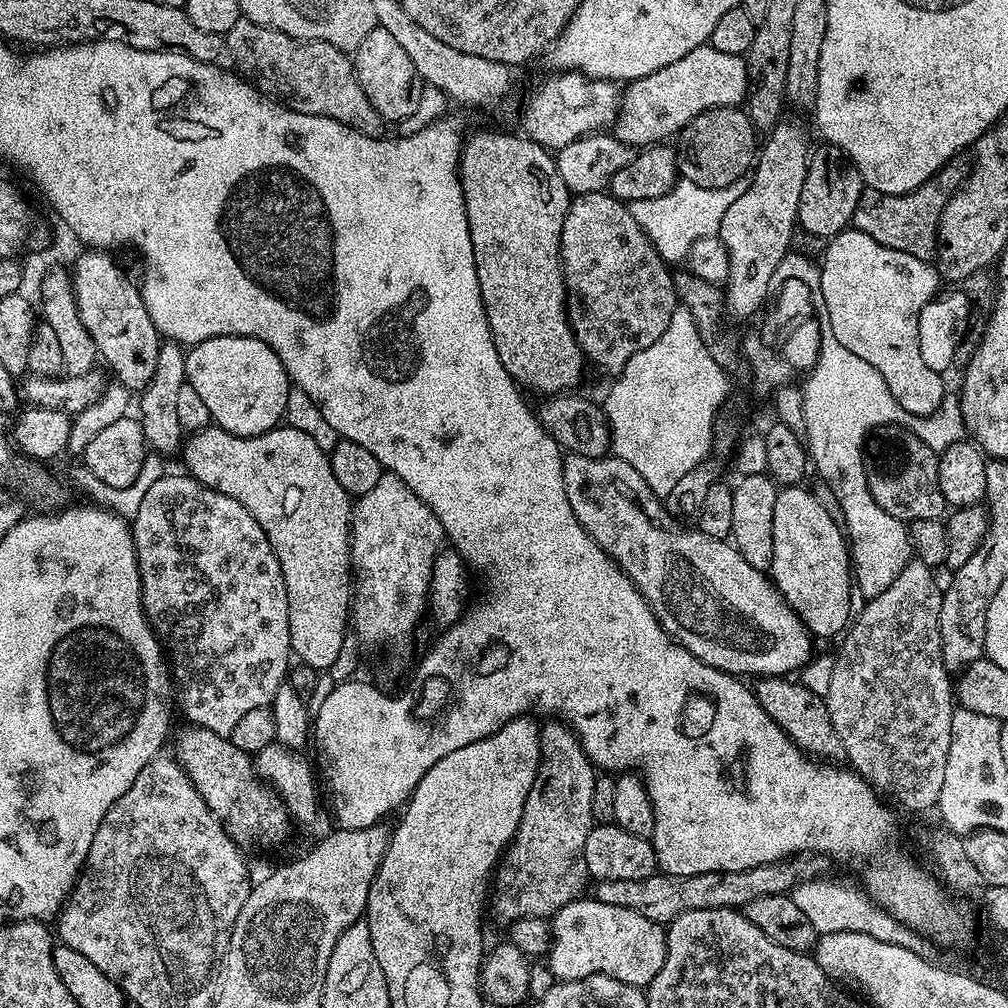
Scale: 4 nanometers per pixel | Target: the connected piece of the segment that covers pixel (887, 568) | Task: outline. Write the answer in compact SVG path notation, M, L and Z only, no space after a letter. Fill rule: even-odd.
M826 318L820 320L820 349L816 361L805 376L808 377L800 393L806 414L803 439L810 464L822 483L834 490L834 498L838 498L838 506L842 506L842 515L846 518L842 531L850 553L854 584L865 601L873 600L902 574L908 561L913 559L914 549L909 525L882 510L870 494L864 469L864 441L873 430L885 424L907 425L910 417L898 406L894 394L890 394L886 378L882 378L870 362L846 350L846 346L834 338L834 330L830 330Z

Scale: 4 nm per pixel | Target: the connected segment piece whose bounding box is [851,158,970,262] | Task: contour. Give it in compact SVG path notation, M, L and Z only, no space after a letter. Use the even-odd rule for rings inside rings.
M960 158L950 161L942 166L942 170L938 170L938 174L922 182L922 186L902 194L886 194L865 187L858 198L858 206L854 206L851 227L862 234L870 234L870 238L882 248L902 250L904 255L913 256L922 262L931 261L936 255L936 235L942 210L952 195L963 186L970 171L969 165L964 165L962 161Z

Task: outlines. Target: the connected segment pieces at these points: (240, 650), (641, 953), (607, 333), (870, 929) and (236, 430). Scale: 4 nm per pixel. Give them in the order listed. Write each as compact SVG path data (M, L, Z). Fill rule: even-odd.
M187 474L160 477L150 490L143 495L142 504L137 516L130 520L132 541L136 547L140 585L142 586L142 602L148 625L156 631L156 639L166 653L170 665L170 675L174 681L174 696L180 700L180 708L189 725L212 730L219 736L231 737L234 725L246 715L249 710L258 710L271 705L274 694L285 687L289 675L288 660L293 659L292 643L290 642L290 610L286 598L286 582L282 578L282 566L278 566L278 558L258 522L234 498L226 498L226 494L218 494L218 490L210 490L205 484L200 484Z
M581 898L562 906L550 923L552 949L548 951L546 963L557 981L609 976L635 988L644 988L666 962L665 925L650 922L634 910L626 910L626 906L610 906L595 898Z
M607 191L582 192L569 199L560 235L560 262L564 265L566 307L572 333L587 363L615 378L638 350L646 350L646 346L658 342L666 326L670 326L670 318L678 306L673 273L668 273L669 265L658 254L642 226L634 222L628 204Z
M828 879L810 880L810 886L806 886L806 906L802 910L802 914L806 914L806 918L810 921L810 926L814 926L814 930L820 936L853 932L854 934L868 934L870 938L878 938L878 942L890 942L903 948L915 949L917 947L917 933L895 920L885 908L875 904L863 887L855 883L854 885L839 884L836 880Z
M215 336L191 345L184 361L186 382L202 397L215 427L239 436L257 436L285 419L290 381L278 354L266 342L249 336Z

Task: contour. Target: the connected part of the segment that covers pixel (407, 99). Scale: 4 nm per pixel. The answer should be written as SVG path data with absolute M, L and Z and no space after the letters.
M377 26L366 34L362 46L358 46L354 53L356 77L366 94L370 98L370 106L378 110L378 114L385 122L398 122L402 118L410 118L418 110L422 81L414 70L414 62L402 50L399 42L387 32Z

